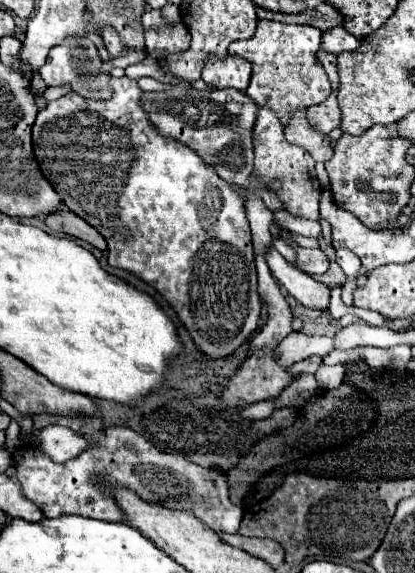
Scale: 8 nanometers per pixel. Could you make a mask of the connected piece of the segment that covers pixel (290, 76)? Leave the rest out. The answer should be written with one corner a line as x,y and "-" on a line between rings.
259,21
257,33
251,39
235,41
229,45
229,53
243,57
251,63
251,87
247,87
249,99
257,107
269,107
277,113
283,125
299,109
307,109
325,101
331,95
331,83
323,65
319,65
317,49
321,43
321,31
311,25
285,25
277,21

